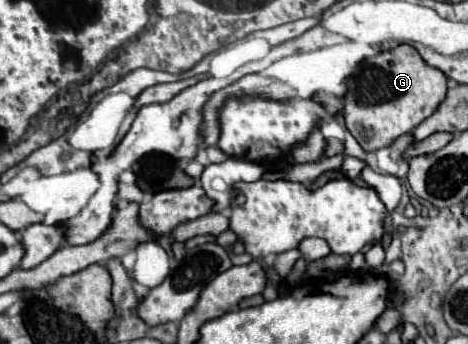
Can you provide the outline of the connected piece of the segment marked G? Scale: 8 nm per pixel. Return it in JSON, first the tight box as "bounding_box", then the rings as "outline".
{"bounding_box":[342,45,446,151],"outline":[[[398,45],[396,49],[368,57],[348,79],[348,91],[342,99],[346,127],[364,151],[388,147],[396,137],[410,133],[436,111],[438,103],[446,97],[446,81],[446,75],[426,65],[412,45]]]}

